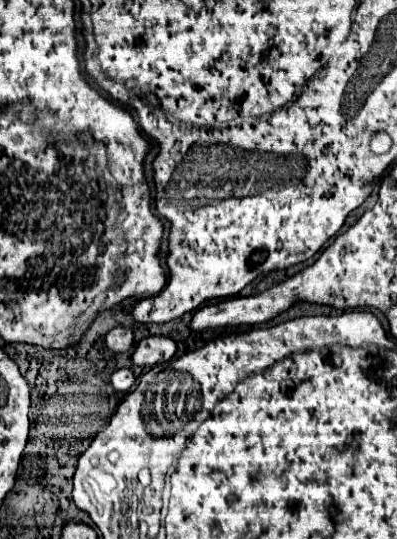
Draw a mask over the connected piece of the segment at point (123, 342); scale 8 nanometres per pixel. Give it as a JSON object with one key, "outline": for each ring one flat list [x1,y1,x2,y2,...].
{"outline":[[114,327,108,335,106,335,106,347,114,353,124,353,134,345,134,333,132,329,126,327]]}

